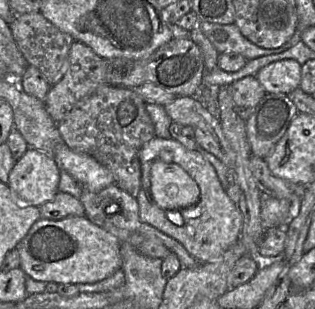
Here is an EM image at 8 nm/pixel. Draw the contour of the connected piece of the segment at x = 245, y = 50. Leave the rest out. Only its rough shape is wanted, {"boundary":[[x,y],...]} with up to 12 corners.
{"boundary":[[198,21],[219,54],[247,60],[282,53],[293,46],[261,48],[244,37],[235,23]]}

